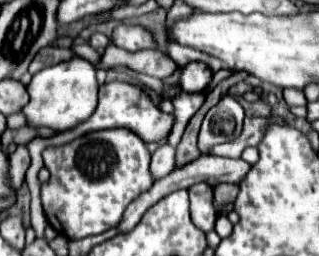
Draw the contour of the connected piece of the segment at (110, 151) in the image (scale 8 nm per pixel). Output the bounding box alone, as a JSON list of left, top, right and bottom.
[42,127,154,239]

